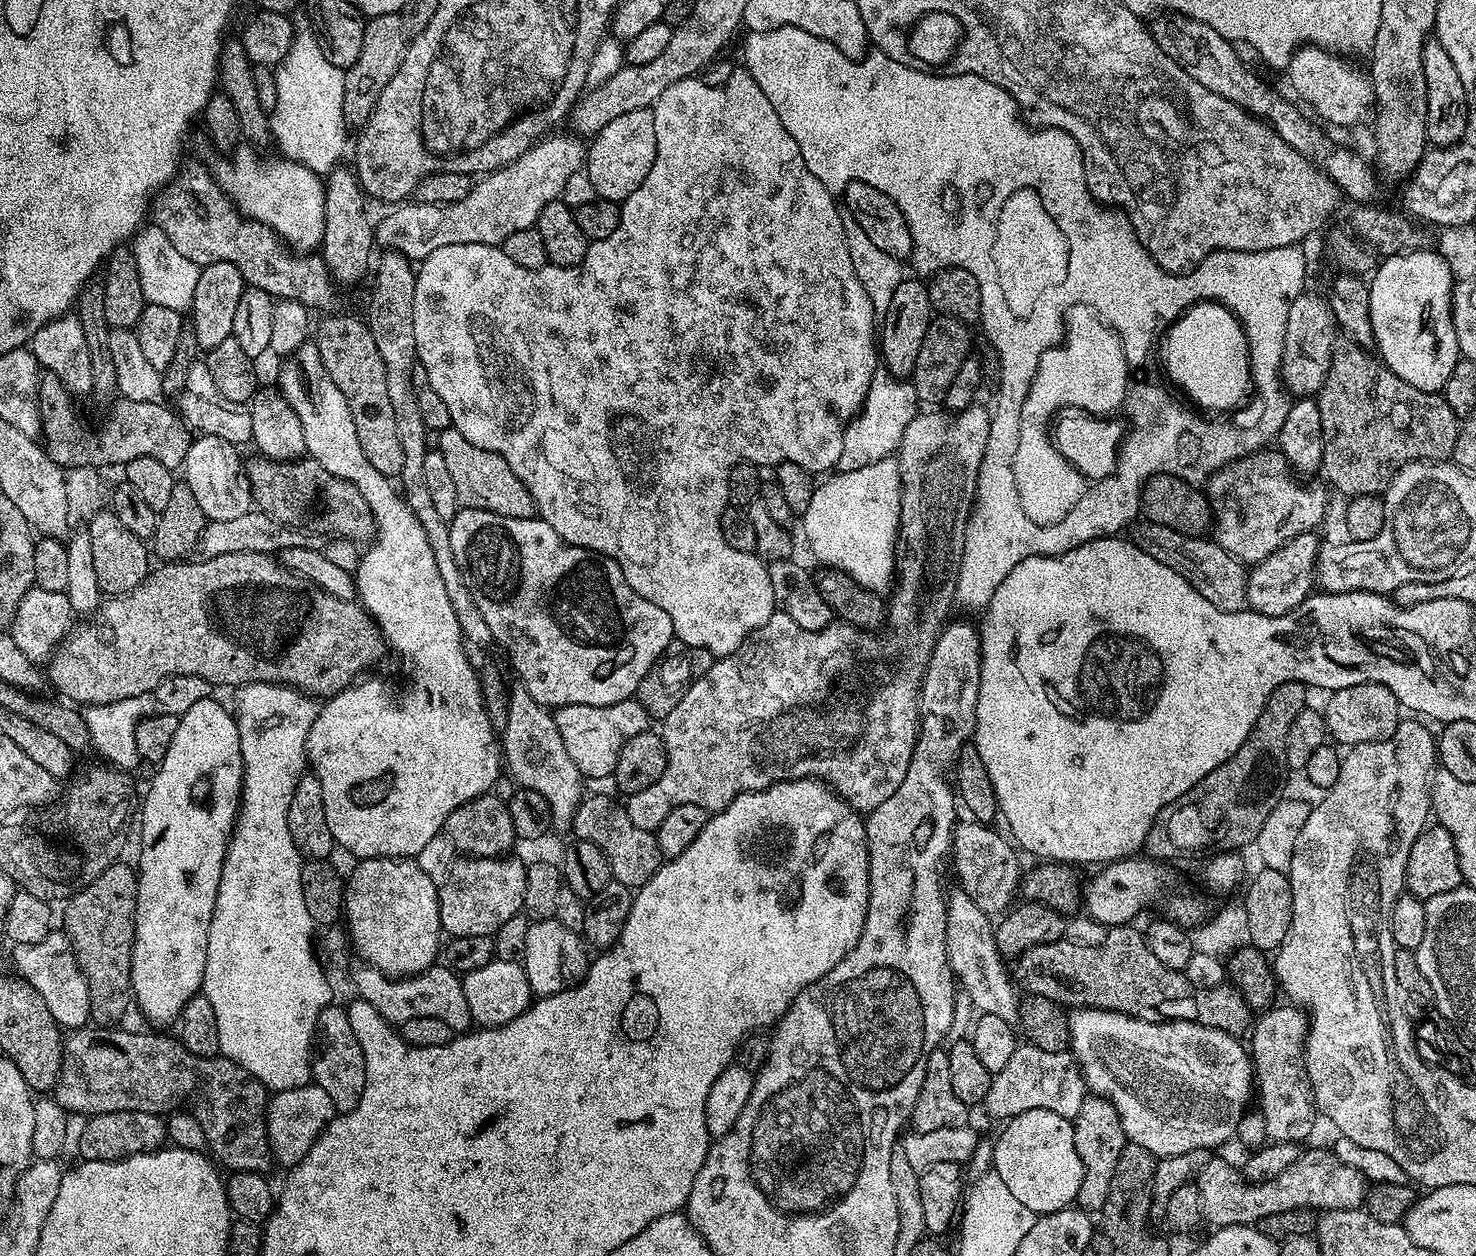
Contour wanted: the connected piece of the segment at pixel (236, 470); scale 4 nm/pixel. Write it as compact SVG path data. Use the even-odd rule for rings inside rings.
M197 435L193 439L190 450L186 454L182 465L182 480L188 484L191 493L195 495L204 515L208 520L225 520L226 518L239 518L240 515L246 514L253 507L252 491L248 481L245 461L240 461L241 449L237 445L226 442L217 436Z

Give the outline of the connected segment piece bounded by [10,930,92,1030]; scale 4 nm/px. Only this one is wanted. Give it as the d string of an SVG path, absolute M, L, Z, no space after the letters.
M53 930L42 938L42 942L29 944L12 944L12 964L16 967L15 975L25 981L38 994L42 994L42 1002L46 1002L46 1010L50 1010L53 1021L64 1030L83 1028L92 1019L90 1014L90 990L86 986L86 978L76 961L76 955L68 937L63 931Z

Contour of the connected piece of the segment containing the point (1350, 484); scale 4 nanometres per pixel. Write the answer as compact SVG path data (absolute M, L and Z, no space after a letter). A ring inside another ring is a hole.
M1351 338L1337 339L1328 376L1315 401L1322 414L1324 431L1322 473L1344 498L1387 493L1388 483L1396 477L1396 471L1415 460L1447 461L1460 433L1458 418L1440 392L1410 386L1410 382L1398 378L1398 374L1389 370L1371 351L1361 348Z

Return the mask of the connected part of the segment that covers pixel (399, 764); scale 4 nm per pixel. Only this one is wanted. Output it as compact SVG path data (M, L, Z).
M305 342L291 355L291 358L285 359L282 364L284 365L280 368L278 387L286 400L290 402L290 406L294 406L294 414L298 414L298 418L302 422L302 434L306 434L306 446L308 447L307 455L311 459L317 460L326 470L335 472L343 480L350 481L362 494L362 498L366 498L372 516L376 519L375 537L367 545L367 548L369 547L368 553L365 551L361 555L360 564L354 573L356 596L359 603L363 604L364 609L368 611L369 616L374 618L374 623L380 629L385 641L389 645L400 644L401 658L412 667L412 681L409 684L402 685L401 688L392 680L383 680L380 676L369 675L367 678L357 679L351 688L344 688L336 696L331 697L325 703L328 705L325 708L323 705L317 711L316 721L310 726L307 763L318 778L318 782L322 782L322 802L326 806L326 826L330 826L332 839L339 847L341 844L346 851L353 852L356 858L360 860L377 860L383 856L388 856L391 860L414 858L422 850L422 846L426 846L426 842L430 842L430 838L441 835L446 818L450 814L454 814L454 810L458 810L458 806L491 793L495 789L492 787L495 786L500 772L502 774L501 741L498 739L498 733L492 728L490 717L484 708L481 677L478 672L476 676L475 666L468 661L468 656L464 653L466 641L459 630L458 619L455 618L454 609L450 606L449 596L446 595L445 587L442 584L442 577L438 574L438 567L434 562L434 553L430 550L430 543L427 542L422 523L418 522L418 518L411 512L410 506L407 505L398 491L397 485L386 474L374 470L374 466L370 466L370 458L366 458L366 454L362 454L362 442L358 442L358 434L354 430L354 418L350 418L350 406L346 406L346 398L342 398L342 390L338 390L334 378L330 378L315 342Z

